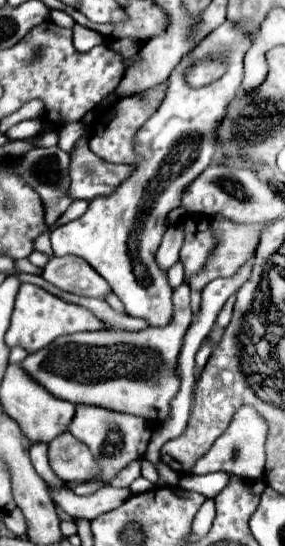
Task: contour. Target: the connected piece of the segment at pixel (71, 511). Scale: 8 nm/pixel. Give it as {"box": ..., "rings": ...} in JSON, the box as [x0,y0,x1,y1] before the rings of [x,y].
{"box":[49,484,131,520],"rings":[[[61,484],[61,486],[49,486],[49,494],[51,494],[51,500],[57,506],[61,506],[69,516],[95,520],[97,516],[121,506],[131,496],[131,490],[115,488],[115,486],[107,484],[103,490],[99,490],[91,496],[77,496],[73,490],[69,490],[65,484]]]}

